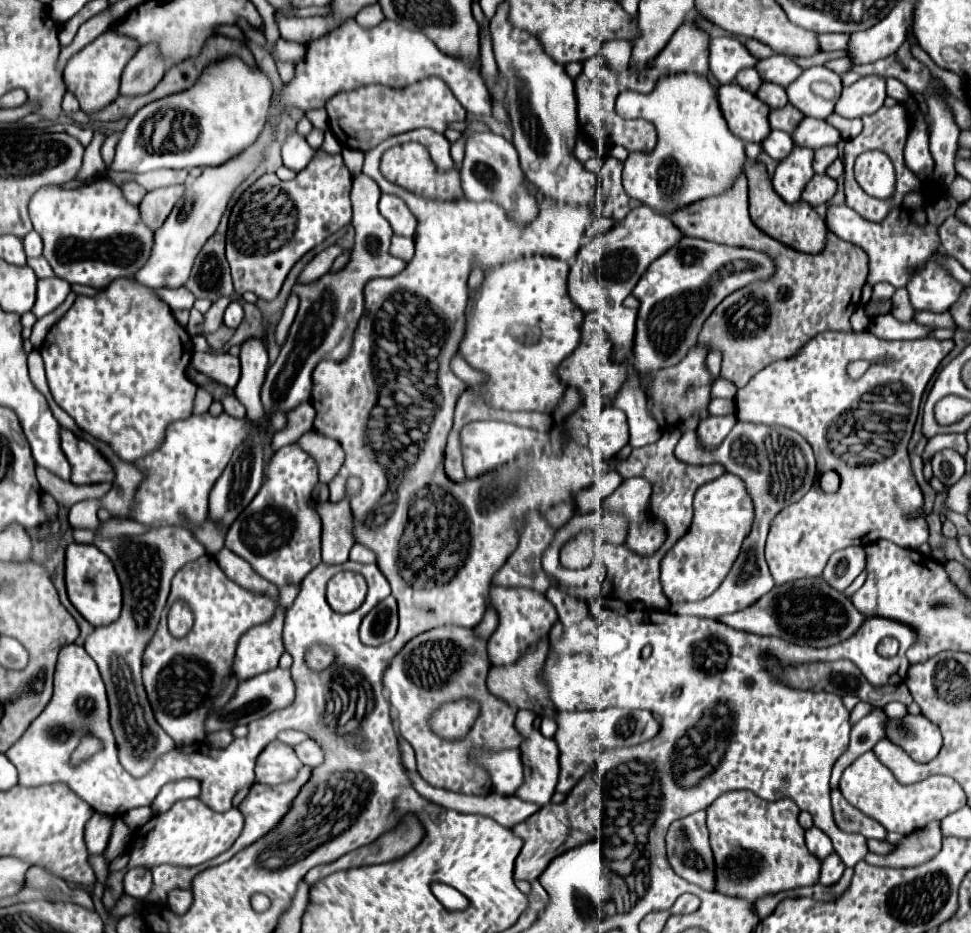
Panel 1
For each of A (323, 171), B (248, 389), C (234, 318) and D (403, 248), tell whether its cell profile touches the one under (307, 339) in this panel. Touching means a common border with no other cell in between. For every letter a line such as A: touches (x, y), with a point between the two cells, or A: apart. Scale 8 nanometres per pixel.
A: touches (351, 202)
B: touches (259, 393)
C: apart
D: touches (393, 254)

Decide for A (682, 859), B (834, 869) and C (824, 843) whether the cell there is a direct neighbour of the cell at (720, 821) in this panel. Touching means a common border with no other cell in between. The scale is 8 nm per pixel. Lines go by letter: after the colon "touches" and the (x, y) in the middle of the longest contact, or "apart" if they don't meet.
A: touches (711, 849)
B: touches (819, 870)
C: touches (808, 849)

